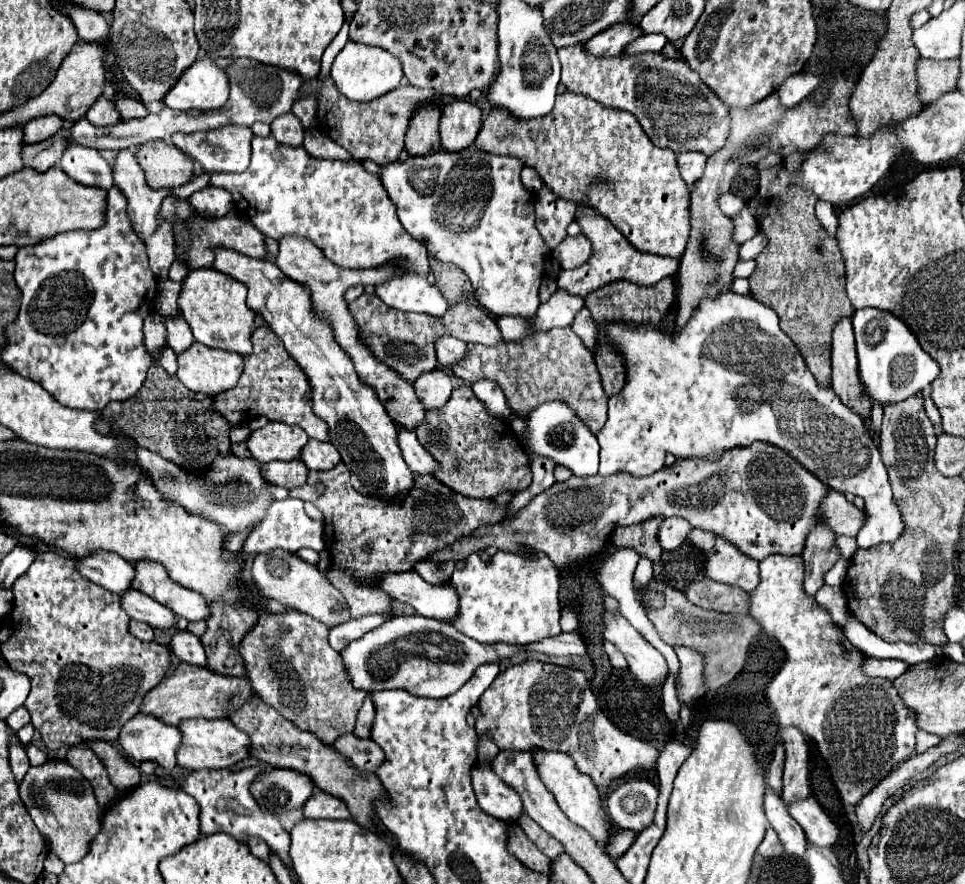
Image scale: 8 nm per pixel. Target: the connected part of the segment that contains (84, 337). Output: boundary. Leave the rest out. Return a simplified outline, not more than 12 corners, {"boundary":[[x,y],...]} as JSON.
{"boundary":[[105,226],[19,248],[1,360],[101,412],[151,366],[157,280]]}

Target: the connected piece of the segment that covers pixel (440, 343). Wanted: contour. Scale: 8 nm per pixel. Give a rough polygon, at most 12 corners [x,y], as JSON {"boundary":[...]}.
{"boundary":[[453,336],[435,340],[437,362],[451,366],[467,352],[463,340]]}

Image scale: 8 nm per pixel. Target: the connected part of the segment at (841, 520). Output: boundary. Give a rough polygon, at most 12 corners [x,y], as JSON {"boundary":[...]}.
{"boundary":[[829,490],[819,504],[821,522],[855,536],[865,512],[841,492]]}

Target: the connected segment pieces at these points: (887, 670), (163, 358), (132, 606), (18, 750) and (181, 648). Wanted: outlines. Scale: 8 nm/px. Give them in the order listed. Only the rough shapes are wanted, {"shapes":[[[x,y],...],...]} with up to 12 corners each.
{"shapes":[[[863,658],[863,672],[871,678],[895,680],[909,666],[903,660]],[[165,348],[159,356],[159,364],[167,374],[177,372],[177,354]],[[129,588],[119,596],[129,618],[153,628],[175,626],[175,614]],[[11,732],[11,772],[15,782],[27,774],[29,758]],[[187,630],[173,634],[171,654],[181,662],[205,666],[205,650]]]}

